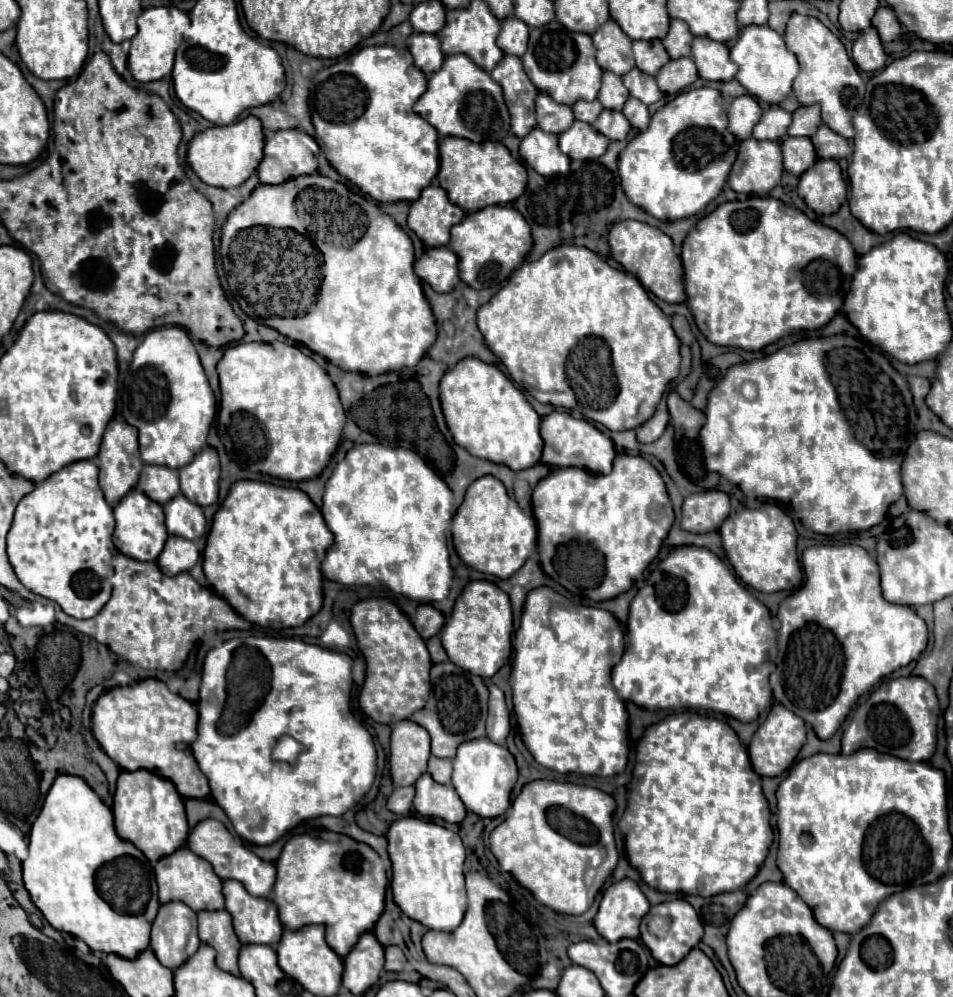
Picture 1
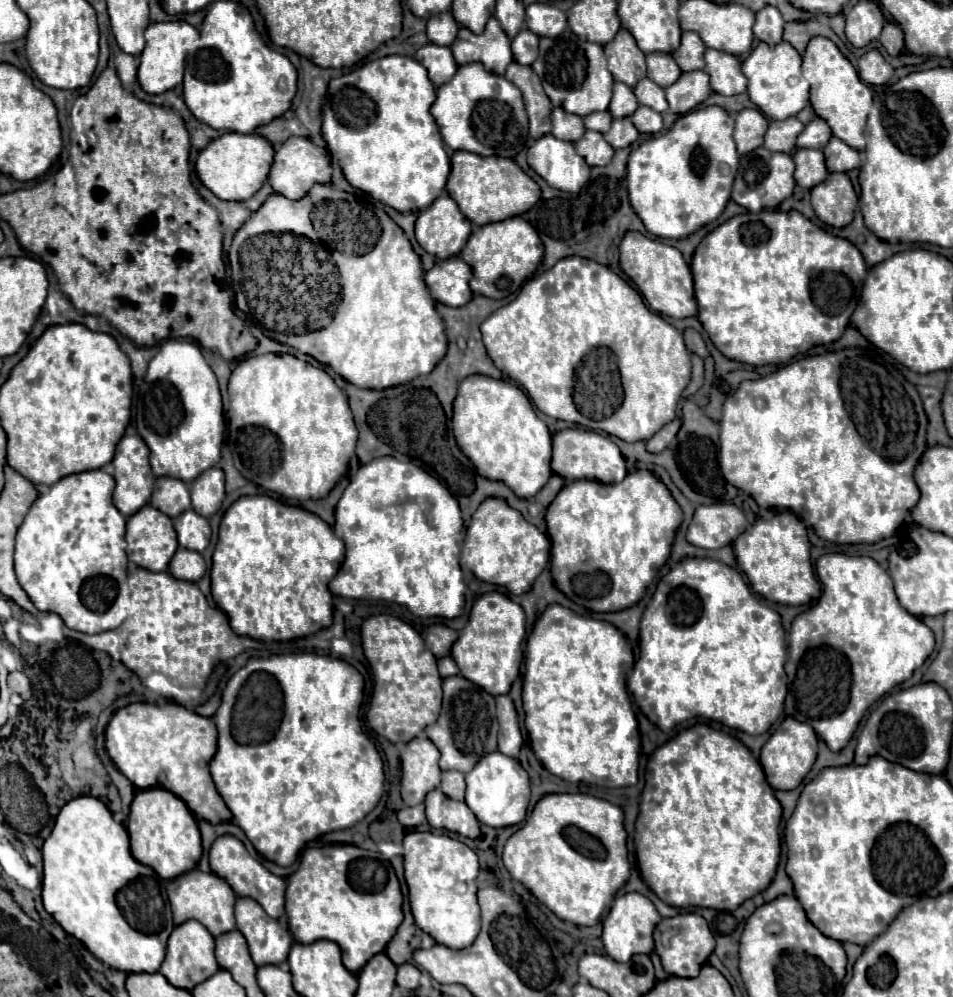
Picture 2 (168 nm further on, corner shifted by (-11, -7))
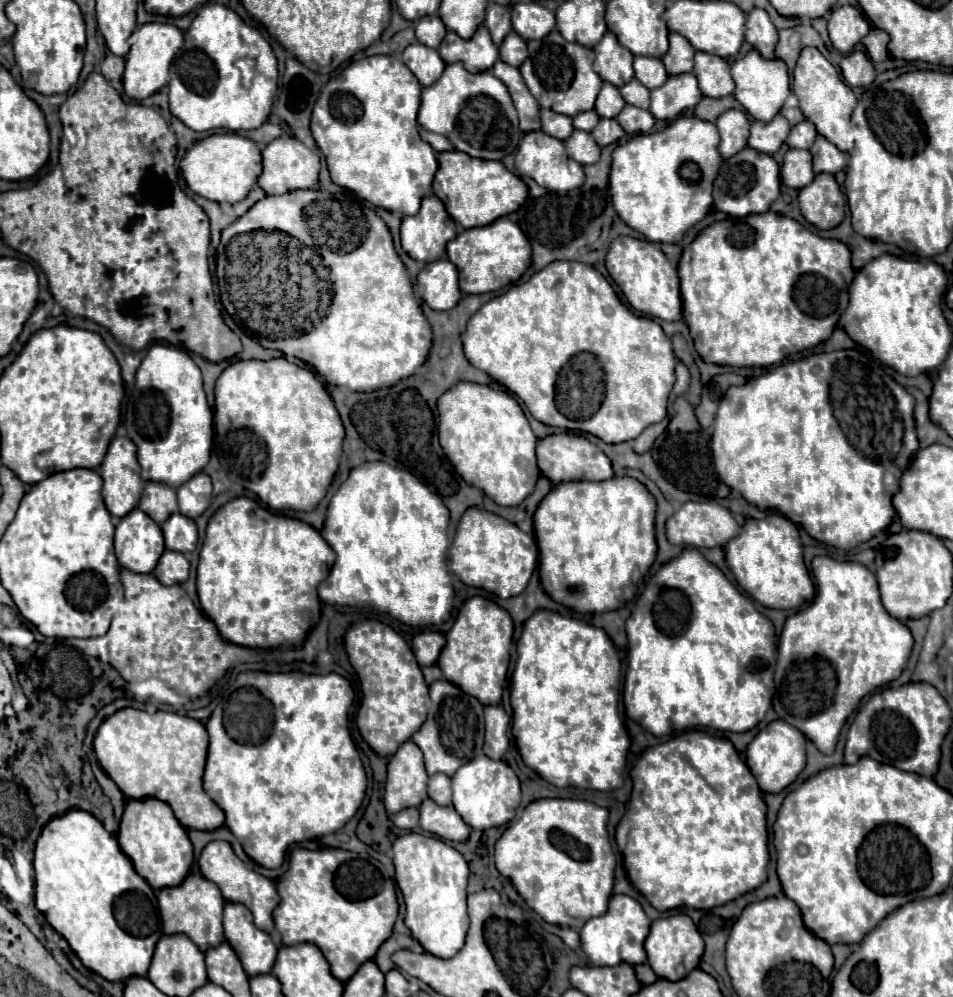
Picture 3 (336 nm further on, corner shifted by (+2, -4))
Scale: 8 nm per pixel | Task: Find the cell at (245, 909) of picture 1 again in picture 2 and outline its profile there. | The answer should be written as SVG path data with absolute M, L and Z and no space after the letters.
M237 898L235 904L237 930L245 936L253 962L261 968L267 964L279 966L287 960L293 938L287 928L269 918L265 910L251 898Z

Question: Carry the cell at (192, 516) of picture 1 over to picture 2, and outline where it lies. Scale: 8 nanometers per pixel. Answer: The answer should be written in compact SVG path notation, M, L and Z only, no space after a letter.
M193 510L183 512L175 520L175 530L177 530L179 546L195 550L195 552L203 552L211 540L211 526L207 518L197 516L197 512Z

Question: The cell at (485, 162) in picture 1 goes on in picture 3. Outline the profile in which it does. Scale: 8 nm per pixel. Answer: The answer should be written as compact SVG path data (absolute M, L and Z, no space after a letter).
M444 151L438 154L438 173L434 177L434 193L444 201L450 217L462 227L490 225L502 215L518 211L528 197L526 183L510 173L500 161L484 161L468 157L460 151Z

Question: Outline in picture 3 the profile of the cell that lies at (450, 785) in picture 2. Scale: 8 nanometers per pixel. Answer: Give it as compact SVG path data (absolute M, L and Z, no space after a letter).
M436 773L428 781L428 797L434 799L438 805L450 805L452 803L452 789L450 789L450 777L444 773Z

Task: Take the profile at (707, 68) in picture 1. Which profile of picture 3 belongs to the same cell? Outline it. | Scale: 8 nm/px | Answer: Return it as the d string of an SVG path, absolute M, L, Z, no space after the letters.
M704 51L696 53L694 75L698 77L700 89L706 97L726 97L732 93L732 75L728 69L730 65L726 59Z

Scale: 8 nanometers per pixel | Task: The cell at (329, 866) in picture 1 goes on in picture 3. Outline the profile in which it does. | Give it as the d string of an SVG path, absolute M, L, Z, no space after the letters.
M296 847L290 853L288 871L276 881L278 893L282 897L280 905L274 909L274 923L282 935L284 945L314 943L320 947L330 963L330 971L336 979L348 981L356 969L376 955L376 949L392 935L392 927L398 915L394 881L384 875L376 859L364 853L352 853L344 849L322 847L316 851Z

